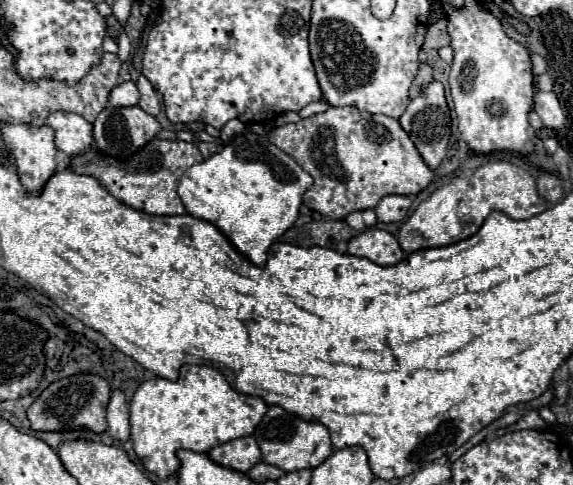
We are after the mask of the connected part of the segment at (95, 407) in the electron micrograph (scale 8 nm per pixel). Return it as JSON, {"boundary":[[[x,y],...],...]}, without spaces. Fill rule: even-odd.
{"boundary":[[[73,375],[51,383],[27,409],[27,419],[33,431],[77,431],[87,429],[93,433],[103,433],[107,429],[107,403],[111,399],[111,389],[99,375]],[[69,427],[69,429],[63,429]]]}

